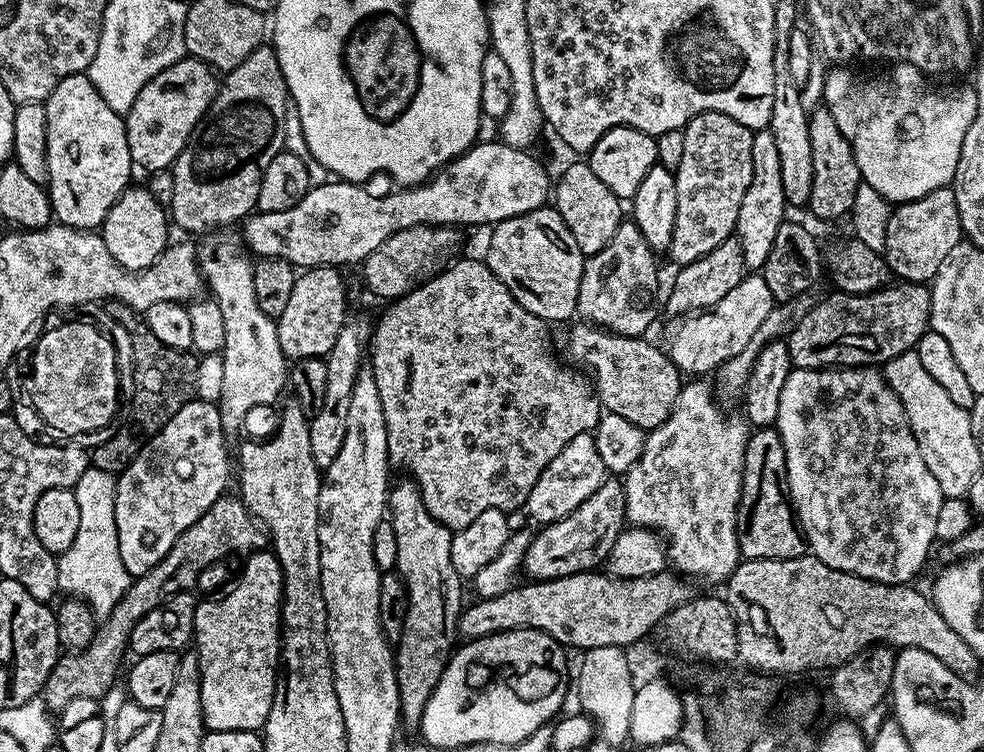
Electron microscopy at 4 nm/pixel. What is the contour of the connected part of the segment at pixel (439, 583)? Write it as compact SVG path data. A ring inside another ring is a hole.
M404 479L401 484L391 485L386 512L394 526L394 538L398 541L395 571L400 573L408 588L408 613L404 632L394 648L400 714L403 723L416 730L420 727L426 702L430 702L442 678L444 667L458 644L462 578L454 570L454 562L450 562L453 529L438 522L430 510L426 510L426 502L415 480Z

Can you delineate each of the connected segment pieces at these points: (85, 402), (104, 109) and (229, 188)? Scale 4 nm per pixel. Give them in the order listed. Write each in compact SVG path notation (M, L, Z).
M84 318L84 320L68 320L65 324L60 324L57 328L52 328L40 341L36 344L36 353L32 356L32 381L28 384L28 396L32 399L32 406L36 410L37 414L49 424L50 427L56 431L61 432L61 437L64 438L76 438L76 435L82 432L88 432L88 434L94 434L100 428L109 427L117 419L116 411L120 408L120 395L125 395L126 386L122 382L122 373L118 371L118 358L122 355L122 348L116 345L116 339L118 339L117 333L111 332L106 325L102 322L94 322L90 318Z
M87 74L62 78L58 86L43 101L46 114L46 150L48 151L48 196L52 199L52 214L59 223L71 228L96 230L101 227L110 214L110 206L124 189L129 187L128 180L134 173L130 146L124 129L125 117L121 113L110 110L98 94L98 90L90 82Z
M261 46L254 50L254 54L250 54L250 58L246 58L246 62L242 62L242 66L234 66L234 70L230 70L219 81L216 97L212 99L212 105L208 107L208 113L205 114L200 125L192 131L192 136L188 139L187 146L182 150L182 154L172 165L172 173L174 174L174 198L170 205L170 220L173 225L176 224L180 228L185 228L188 232L204 232L211 233L213 230L224 230L227 224L243 221L256 208L258 202L258 186L262 186L262 174L266 170L266 166L270 166L270 161L274 159L274 154L285 151L284 147L284 123L286 122L286 106L290 102L288 87L284 81L282 70L278 66L278 58L276 50L271 46Z

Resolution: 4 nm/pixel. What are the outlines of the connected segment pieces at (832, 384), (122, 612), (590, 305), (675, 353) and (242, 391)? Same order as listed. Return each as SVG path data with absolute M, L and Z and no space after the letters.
M875 367L866 368L793 368L781 390L778 403L777 420L774 425L776 433L782 438L782 446L786 450L786 470L788 471L788 498L792 502L794 515L804 534L811 555L817 556L826 566L834 570L849 572L867 580L877 580L883 584L908 584L924 568L928 555L932 552L932 544L937 543L934 525L938 523L938 510L942 510L942 502L946 499L943 490L938 486L938 478L930 474L926 466L926 458L922 458L922 450L918 450L918 442L910 430L910 422L906 418L906 410L902 402L898 402L898 394L890 390L884 381L883 371Z
M225 494L194 522L170 546L170 550L146 574L135 577L129 583L126 594L114 606L114 610L97 627L94 638L78 654L64 654L57 660L50 678L46 678L42 699L52 714L59 714L73 698L94 698L100 700L117 683L116 675L120 672L120 663L128 652L128 639L138 626L138 618L175 592L186 592L195 589L196 579L200 572L207 570L211 564L219 562L231 552L251 553L260 550L266 544L266 529L248 509L244 501L235 495Z
M625 218L620 221L618 230L614 230L614 238L598 250L598 254L587 257L582 270L582 286L578 286L578 306L576 316L581 321L587 322L603 331L613 332L616 336L639 336L656 320L656 299L661 299L660 276L656 273L657 253L642 238L642 230L636 225L636 221Z
M745 275L744 280L738 282L738 286L734 286L734 290L730 290L730 294L726 294L726 298L722 298L716 307L675 321L676 329L669 334L666 343L667 354L674 366L689 377L700 378L715 373L722 362L734 358L734 354L739 354L746 342L754 338L758 326L766 322L766 314L770 314L773 306L770 286L766 286L763 275Z
M212 234L203 245L199 245L198 252L202 257L202 274L206 279L206 286L212 290L211 295L222 309L222 319L226 326L226 342L222 353L222 398L218 401L220 417L225 433L236 432L248 420L252 408L259 404L272 404L283 392L290 380L290 364L282 354L282 346L278 346L278 330L276 321L262 311L258 306L258 294L254 290L254 260L246 251L241 237L224 236L228 234Z

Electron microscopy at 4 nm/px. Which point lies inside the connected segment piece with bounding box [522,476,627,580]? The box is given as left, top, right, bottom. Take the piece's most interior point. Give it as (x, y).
(581, 542)

